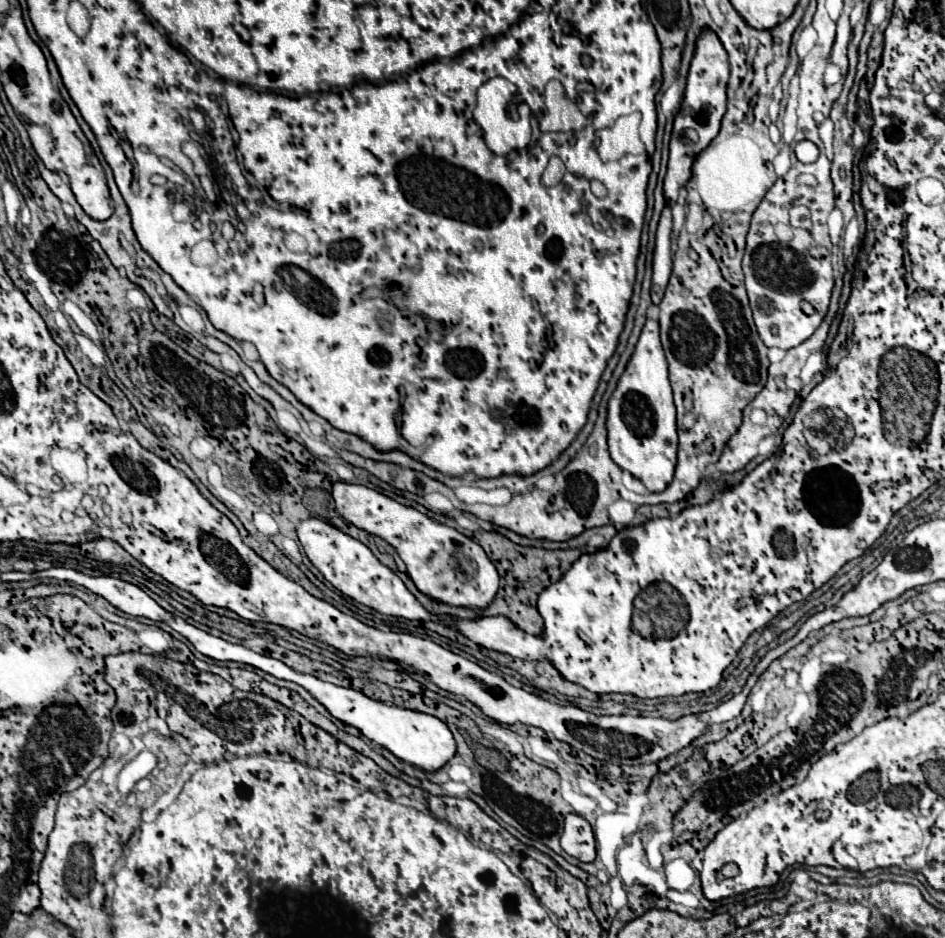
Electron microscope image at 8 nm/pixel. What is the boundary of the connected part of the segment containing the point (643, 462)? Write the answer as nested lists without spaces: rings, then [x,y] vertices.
[[[646,321],[634,353],[608,399],[608,449],[616,465],[640,479],[648,491],[664,491],[674,477],[676,467],[676,409],[668,381],[668,363],[662,351],[660,327]]]

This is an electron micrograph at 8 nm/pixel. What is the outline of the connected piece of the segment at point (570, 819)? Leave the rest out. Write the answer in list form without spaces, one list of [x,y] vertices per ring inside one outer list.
[[[572,813],[566,817],[560,845],[568,855],[572,855],[584,863],[592,863],[596,859],[596,839],[594,839],[592,827],[580,815]]]

